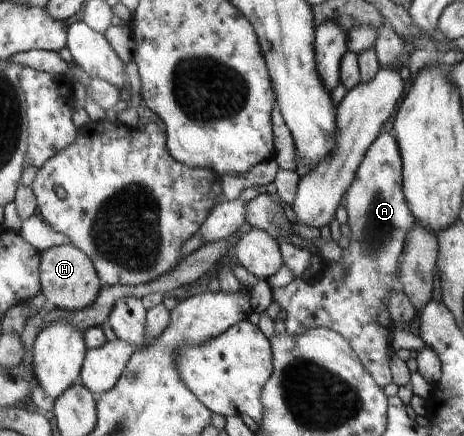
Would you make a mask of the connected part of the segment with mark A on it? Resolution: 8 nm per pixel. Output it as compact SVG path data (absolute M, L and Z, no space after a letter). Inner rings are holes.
M381 130L376 141L369 146L367 153L363 156L355 172L355 179L349 186L348 193L345 194L346 223L349 225L351 234L348 237L350 239L348 247L342 249L341 263L326 263L325 271L317 280L309 283L295 278L286 287L271 288L273 303L278 303L280 311L285 311L283 323L289 335L303 335L306 331L311 331L316 327L329 328L340 333L356 350L369 375L372 375L381 387L391 383L389 343L387 343L387 335L391 331L391 317L387 311L387 297L390 302L391 283L393 283L393 279L397 281L397 271L400 271L397 257L401 255L401 251L404 251L408 233L416 222L413 212L409 209L409 204L405 201L403 167L400 147L397 147L396 138L387 131ZM345 297L349 297L347 307L351 303L355 303L355 307L359 307L357 309L359 313L355 313L355 309L351 309L351 307L347 311L343 311Z

